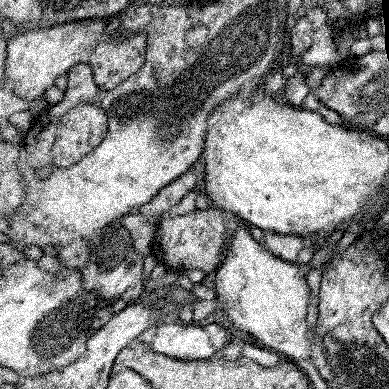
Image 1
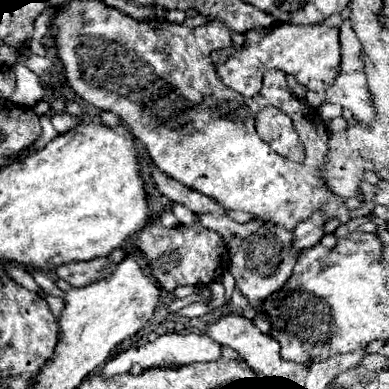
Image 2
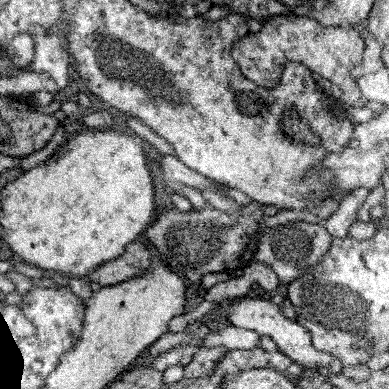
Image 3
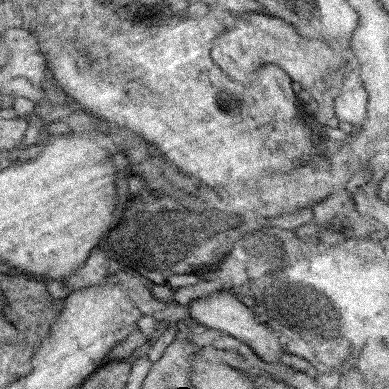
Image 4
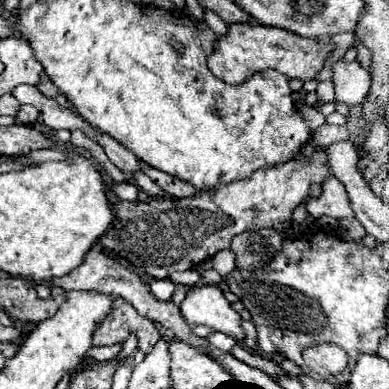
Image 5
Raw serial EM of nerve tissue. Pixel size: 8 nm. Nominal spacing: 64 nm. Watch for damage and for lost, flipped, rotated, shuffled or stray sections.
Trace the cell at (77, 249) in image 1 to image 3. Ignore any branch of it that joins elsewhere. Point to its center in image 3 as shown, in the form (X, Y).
(338, 225)

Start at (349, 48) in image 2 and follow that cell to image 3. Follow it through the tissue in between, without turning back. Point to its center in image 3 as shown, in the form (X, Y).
(373, 60)

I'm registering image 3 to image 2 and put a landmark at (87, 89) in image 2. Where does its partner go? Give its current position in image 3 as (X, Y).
(105, 85)

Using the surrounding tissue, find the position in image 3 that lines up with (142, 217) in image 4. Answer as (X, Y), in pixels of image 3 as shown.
(173, 215)

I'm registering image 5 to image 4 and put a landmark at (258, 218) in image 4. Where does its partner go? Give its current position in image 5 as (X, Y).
(246, 219)

